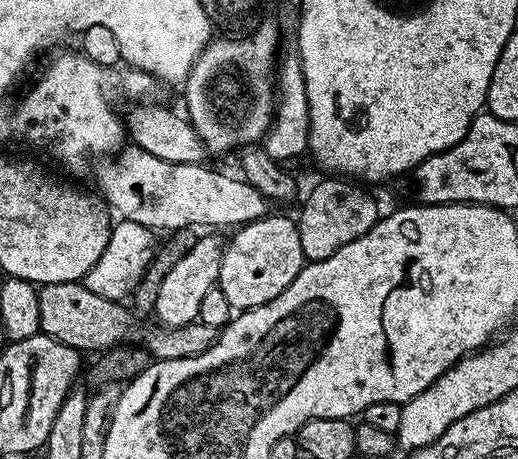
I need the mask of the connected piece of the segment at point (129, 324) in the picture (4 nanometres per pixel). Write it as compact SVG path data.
M79 281L41 285L38 288L38 301L41 335L56 342L64 342L64 346L72 346L83 354L89 352L98 354L118 345L137 345L147 350L154 360L196 358L196 354L204 354L208 346L218 341L219 329L204 326L204 322L199 320L175 328L159 326L154 322L143 322L125 303L100 297Z

